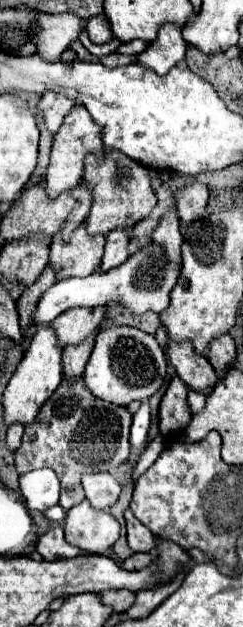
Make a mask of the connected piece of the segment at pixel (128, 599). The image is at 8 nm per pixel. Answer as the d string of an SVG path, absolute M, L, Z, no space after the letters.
M117 589L117 591L103 591L99 593L103 605L109 605L113 611L127 611L133 603L133 591Z

